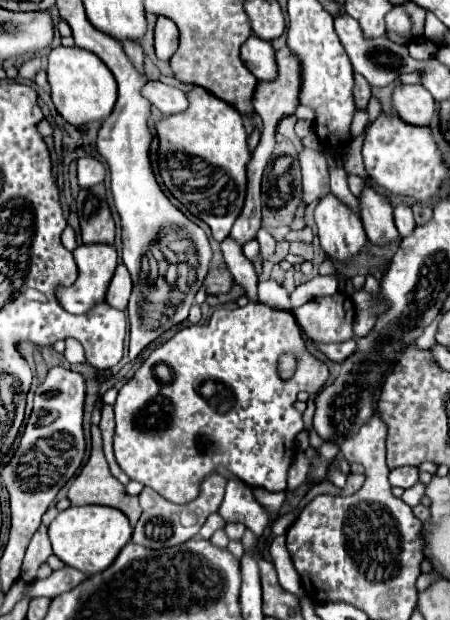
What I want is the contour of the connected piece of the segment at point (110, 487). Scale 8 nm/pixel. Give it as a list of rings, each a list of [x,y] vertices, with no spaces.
[[[91,426],[91,456],[89,456],[87,464],[83,466],[83,470],[79,472],[79,476],[73,480],[73,484],[71,484],[71,488],[67,492],[67,498],[71,500],[71,506],[103,504],[103,506],[117,508],[117,510],[121,510],[129,518],[131,526],[135,526],[139,516],[141,516],[141,506],[139,506],[137,496],[129,496],[125,492],[125,486],[121,482],[117,482],[117,478],[113,478],[113,474],[109,472],[109,466],[107,466],[107,460],[103,456],[103,448],[101,448],[99,426]]]

